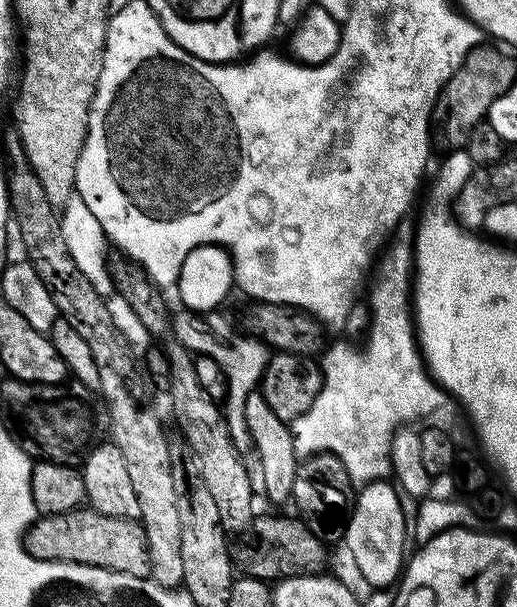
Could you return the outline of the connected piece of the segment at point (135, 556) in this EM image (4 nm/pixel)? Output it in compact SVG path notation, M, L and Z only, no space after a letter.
M82 506L67 514L41 516L29 526L24 541L27 554L40 560L54 560L60 564L86 564L144 578L150 575L149 546L144 527L136 519L105 516L92 506Z

